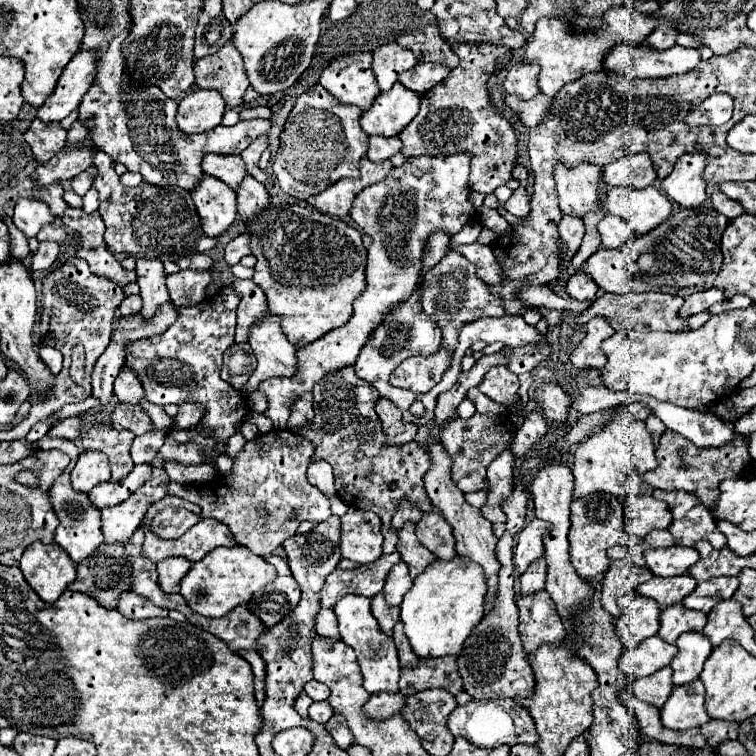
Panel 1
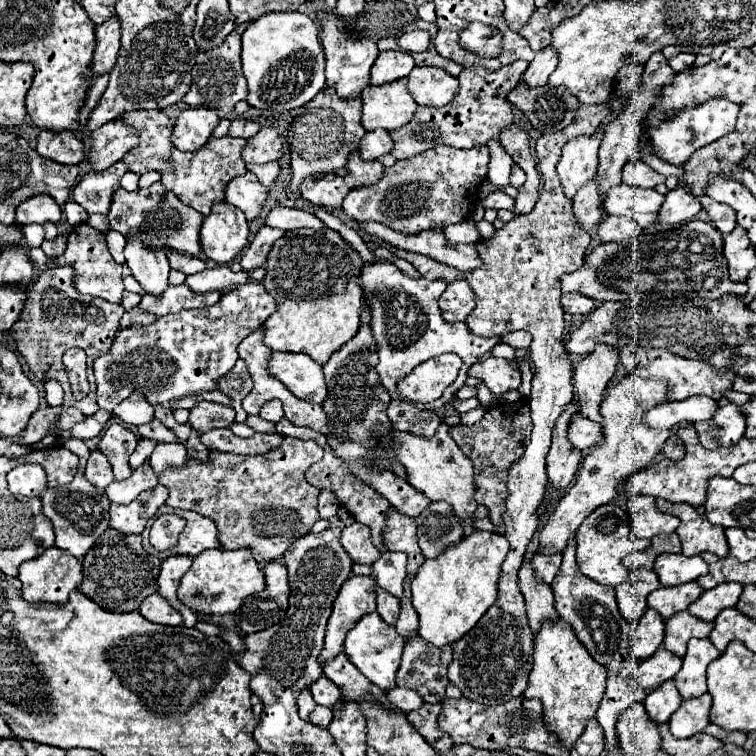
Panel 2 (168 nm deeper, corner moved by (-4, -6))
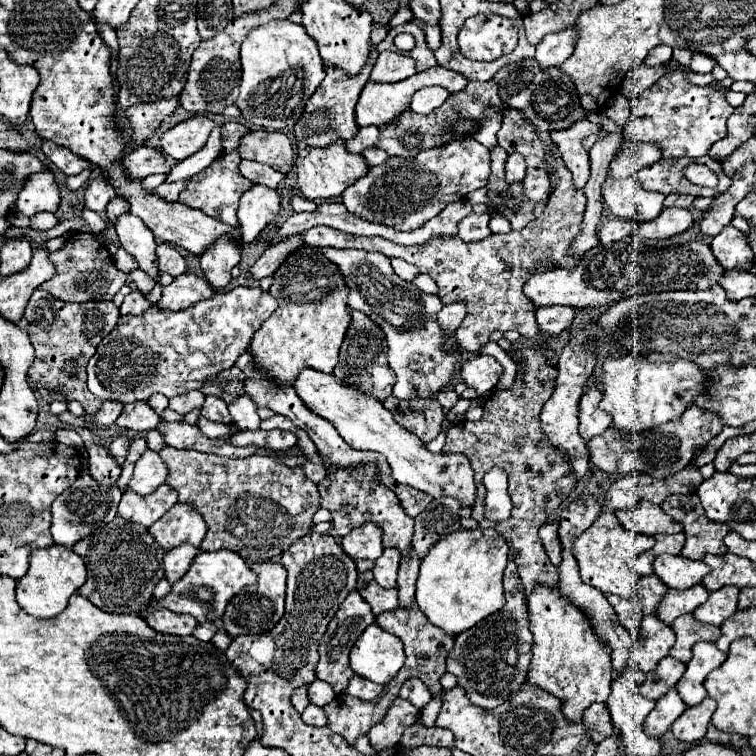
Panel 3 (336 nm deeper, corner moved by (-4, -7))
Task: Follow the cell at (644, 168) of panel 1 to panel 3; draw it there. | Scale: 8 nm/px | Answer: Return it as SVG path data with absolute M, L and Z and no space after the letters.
M661 159L655 165L649 165L647 169L639 171L639 179L645 189L659 191L659 193L687 193L695 197L717 197L719 193L725 193L731 185L731 179L725 177L721 171L721 163L715 161L715 175L719 177L719 185L715 189L693 185L689 179L685 179L683 169L691 163L691 159Z

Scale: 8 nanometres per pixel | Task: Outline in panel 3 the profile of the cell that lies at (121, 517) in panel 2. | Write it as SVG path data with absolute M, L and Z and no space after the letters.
M167 483L157 487L151 495L145 495L145 497L133 491L127 491L123 493L123 499L119 503L119 515L127 521L149 527L151 523L161 519L175 503L177 503L177 493Z

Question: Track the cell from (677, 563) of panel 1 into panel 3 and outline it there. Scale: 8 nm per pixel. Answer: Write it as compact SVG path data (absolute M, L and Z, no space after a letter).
M659 555L653 561L655 575L673 589L689 589L709 573L709 565L703 561L691 561L681 555Z

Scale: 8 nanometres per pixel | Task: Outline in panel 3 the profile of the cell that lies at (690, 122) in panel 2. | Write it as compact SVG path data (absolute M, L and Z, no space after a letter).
M671 67L653 87L645 89L631 101L631 119L623 127L627 141L653 141L665 149L665 157L703 157L711 145L727 135L727 119L733 107L725 95L711 85L697 87L687 81L689 69Z

